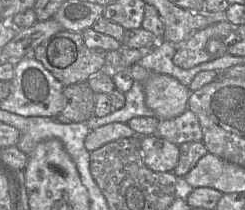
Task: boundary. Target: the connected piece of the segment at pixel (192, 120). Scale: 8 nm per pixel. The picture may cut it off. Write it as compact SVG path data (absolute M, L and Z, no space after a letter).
M189 108L173 119L160 120L154 135L179 146L187 142L203 141L199 119Z

